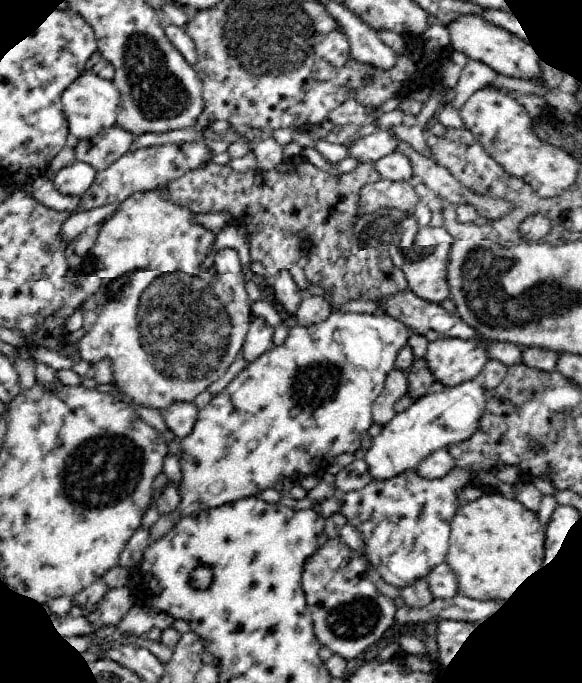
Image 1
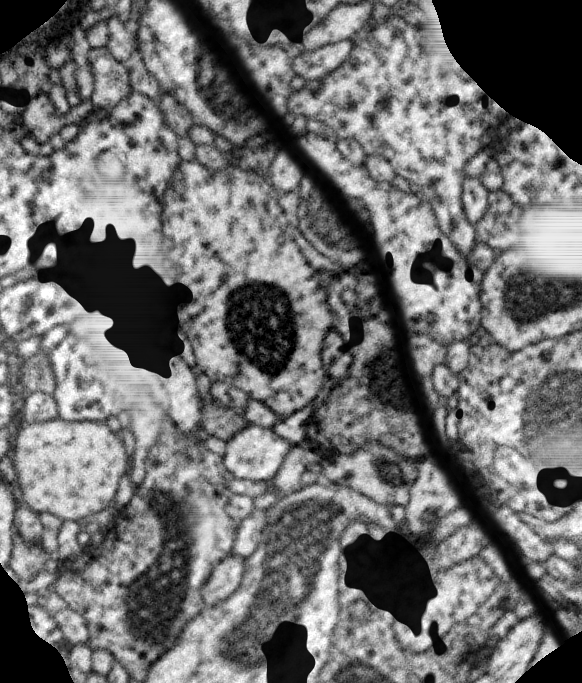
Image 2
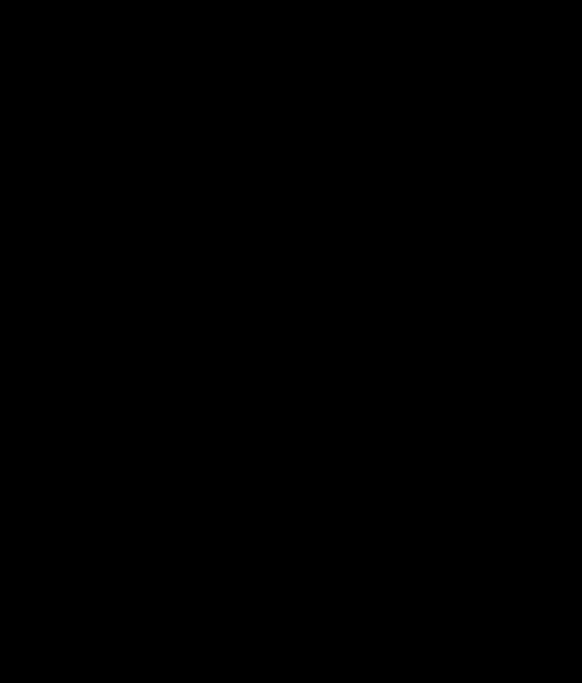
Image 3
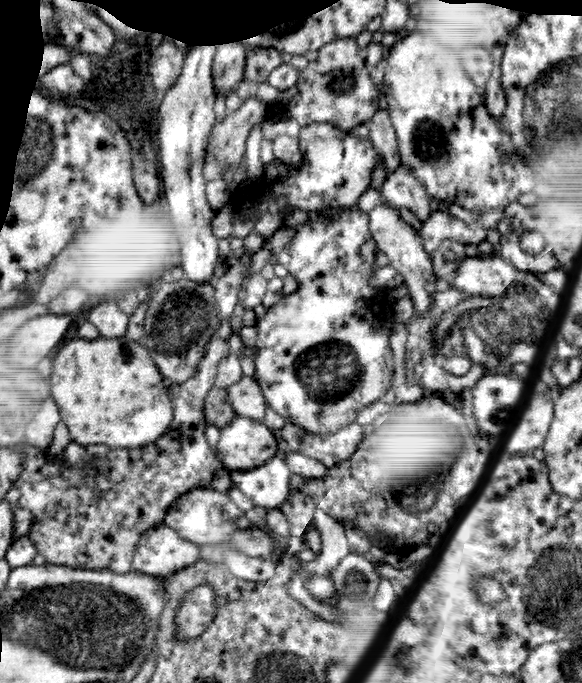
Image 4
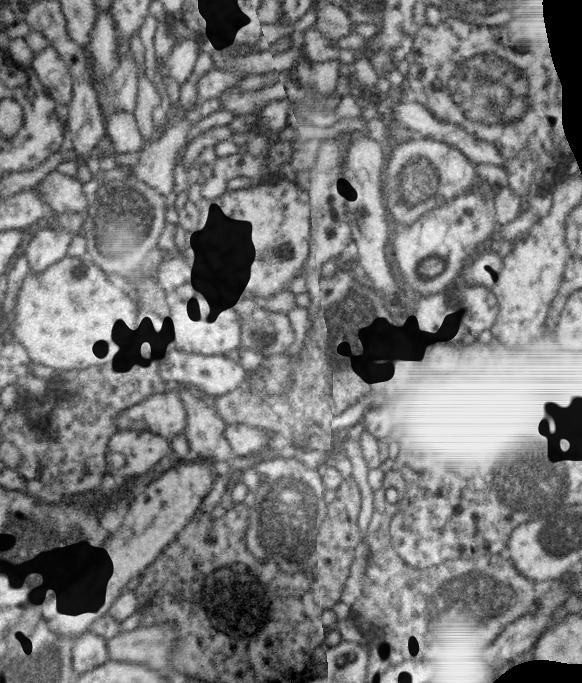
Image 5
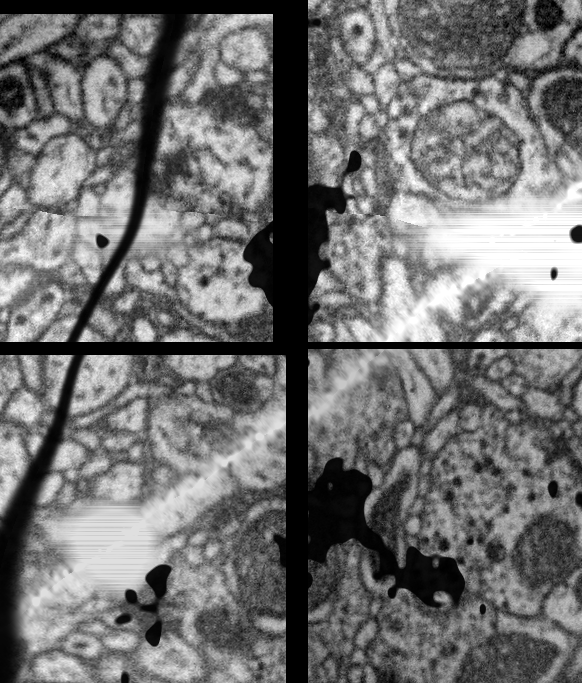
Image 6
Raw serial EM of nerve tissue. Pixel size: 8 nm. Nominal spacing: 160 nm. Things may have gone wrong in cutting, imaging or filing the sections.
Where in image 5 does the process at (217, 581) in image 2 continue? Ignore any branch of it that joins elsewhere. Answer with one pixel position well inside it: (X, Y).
(130, 454)

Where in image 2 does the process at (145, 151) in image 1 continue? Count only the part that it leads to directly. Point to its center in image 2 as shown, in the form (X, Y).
(409, 91)

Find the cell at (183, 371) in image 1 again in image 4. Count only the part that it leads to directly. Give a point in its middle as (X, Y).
(513, 317)

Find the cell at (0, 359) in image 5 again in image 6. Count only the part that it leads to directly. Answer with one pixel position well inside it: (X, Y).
(25, 408)

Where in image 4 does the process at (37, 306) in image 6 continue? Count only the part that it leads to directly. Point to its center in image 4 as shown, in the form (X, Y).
(111, 321)

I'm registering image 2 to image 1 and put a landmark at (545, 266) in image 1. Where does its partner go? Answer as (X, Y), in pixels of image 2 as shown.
(324, 579)

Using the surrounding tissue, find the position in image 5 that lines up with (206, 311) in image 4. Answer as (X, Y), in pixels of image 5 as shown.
(141, 215)

